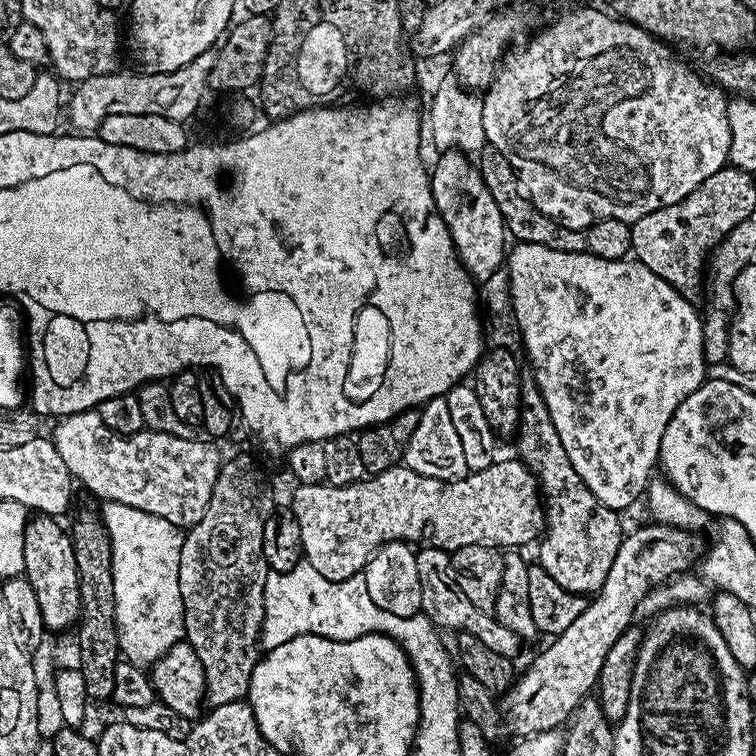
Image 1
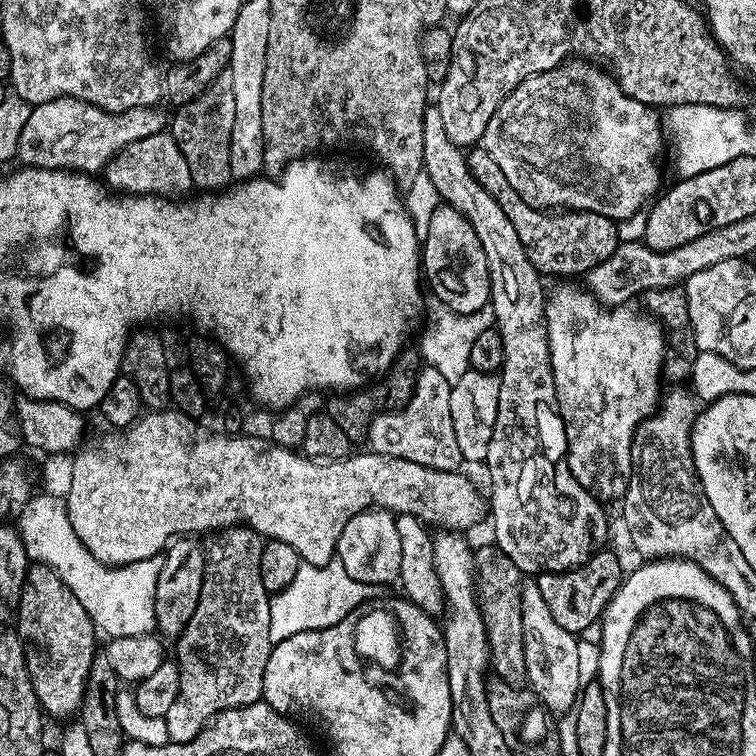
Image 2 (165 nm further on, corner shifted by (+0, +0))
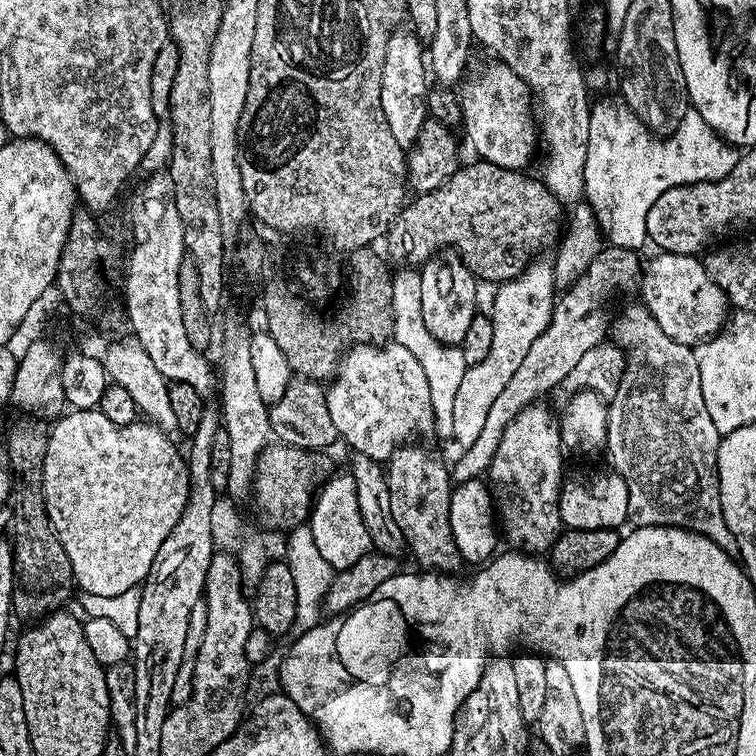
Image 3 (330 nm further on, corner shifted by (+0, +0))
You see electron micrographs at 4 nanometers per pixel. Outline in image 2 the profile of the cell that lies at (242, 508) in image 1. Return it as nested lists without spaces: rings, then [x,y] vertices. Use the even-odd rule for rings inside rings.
[[[233,526],[217,531],[212,541],[206,544],[206,563],[204,566],[204,581],[202,582],[202,590],[198,598],[198,606],[194,610],[194,614],[190,618],[190,622],[186,622],[186,626],[180,631],[176,644],[175,662],[180,668],[180,685],[178,686],[178,696],[170,708],[169,713],[164,716],[166,722],[166,730],[168,731],[168,739],[173,744],[185,744],[190,742],[209,723],[216,719],[220,713],[230,710],[231,708],[241,708],[247,704],[257,703],[264,694],[264,675],[266,674],[266,662],[272,653],[273,641],[270,638],[270,606],[272,601],[270,594],[266,590],[266,586],[262,586],[262,570],[260,569],[260,559],[262,558],[262,550],[266,543],[265,537],[259,532],[247,526]]]

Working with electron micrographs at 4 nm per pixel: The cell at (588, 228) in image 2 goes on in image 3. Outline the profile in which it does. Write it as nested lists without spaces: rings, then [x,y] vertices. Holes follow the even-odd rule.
[[[465,163],[433,192],[421,192],[413,204],[405,203],[398,228],[404,231],[404,240],[417,262],[441,250],[454,250],[477,281],[512,280],[529,263],[528,248],[555,230],[558,201],[547,183],[531,180],[523,171],[475,163]]]

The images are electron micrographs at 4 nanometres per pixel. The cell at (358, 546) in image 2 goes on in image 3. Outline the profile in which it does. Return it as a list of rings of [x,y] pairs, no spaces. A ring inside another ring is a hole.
[[[344,470],[341,476],[325,482],[320,497],[315,497],[306,526],[312,532],[314,546],[318,546],[318,554],[326,558],[333,570],[353,566],[373,551],[370,534],[366,534],[366,522],[362,522],[362,510],[358,510],[358,494],[351,471]]]

